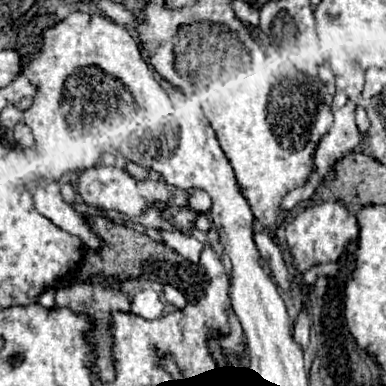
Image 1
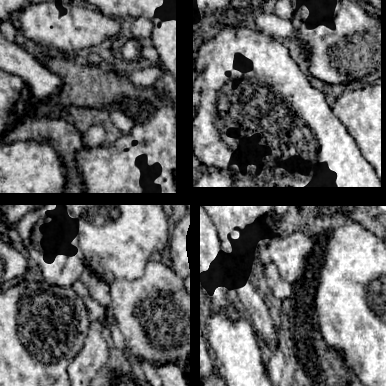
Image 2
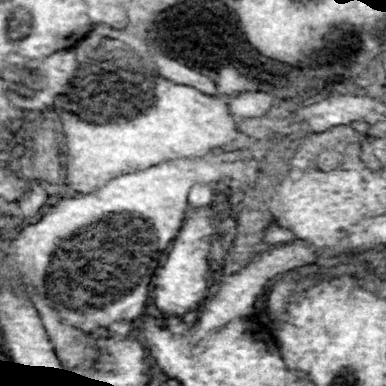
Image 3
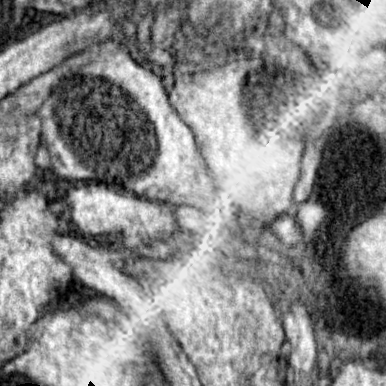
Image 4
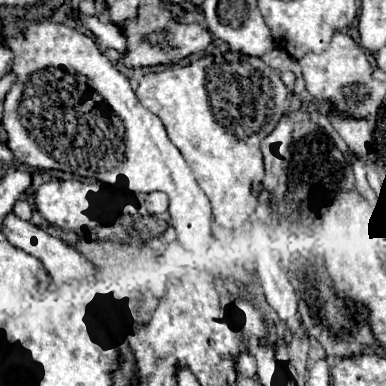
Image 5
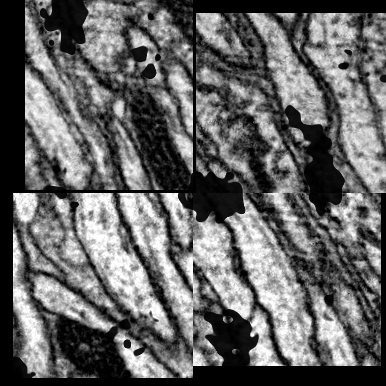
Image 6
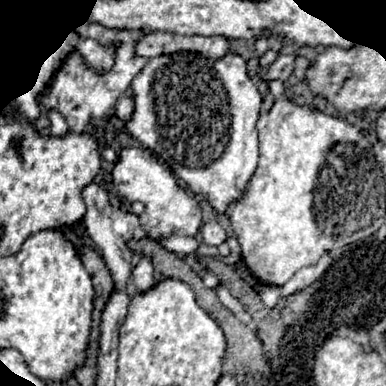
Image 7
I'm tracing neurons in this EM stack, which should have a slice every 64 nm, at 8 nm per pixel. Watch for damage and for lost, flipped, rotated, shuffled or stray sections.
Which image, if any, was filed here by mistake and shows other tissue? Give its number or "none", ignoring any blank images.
6

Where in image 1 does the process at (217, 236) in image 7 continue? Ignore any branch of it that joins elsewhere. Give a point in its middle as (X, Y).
(199, 201)

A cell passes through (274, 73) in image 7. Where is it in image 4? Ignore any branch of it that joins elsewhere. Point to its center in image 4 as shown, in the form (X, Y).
(164, 33)

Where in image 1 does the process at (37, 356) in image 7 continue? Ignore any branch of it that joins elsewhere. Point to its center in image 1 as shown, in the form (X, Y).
(44, 364)

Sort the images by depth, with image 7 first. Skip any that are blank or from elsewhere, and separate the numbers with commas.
7, 4, 3, 5, 2, 1

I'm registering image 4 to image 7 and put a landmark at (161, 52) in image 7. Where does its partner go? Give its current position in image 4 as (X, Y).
(51, 92)

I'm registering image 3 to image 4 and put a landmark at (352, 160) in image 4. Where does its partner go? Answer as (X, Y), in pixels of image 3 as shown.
(182, 32)

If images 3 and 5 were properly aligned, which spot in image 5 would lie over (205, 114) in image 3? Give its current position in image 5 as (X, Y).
(241, 190)

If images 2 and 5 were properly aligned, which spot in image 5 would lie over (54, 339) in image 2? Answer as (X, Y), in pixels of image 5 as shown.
(243, 114)

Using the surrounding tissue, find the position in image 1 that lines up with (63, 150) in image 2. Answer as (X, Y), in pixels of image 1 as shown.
(113, 315)

